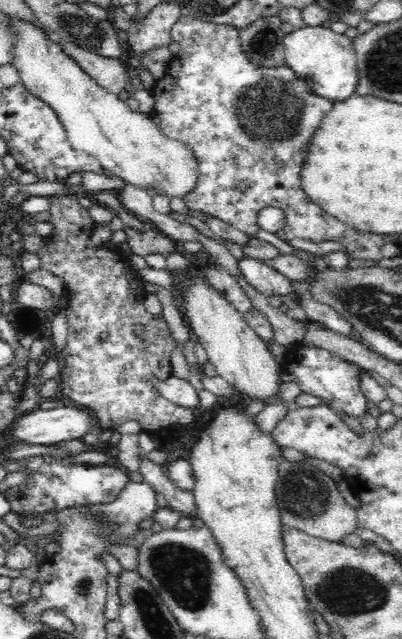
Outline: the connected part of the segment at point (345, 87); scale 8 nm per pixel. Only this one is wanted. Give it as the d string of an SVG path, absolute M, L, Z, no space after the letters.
M303 26L296 28L284 38L284 56L286 65L303 78L311 91L325 100L342 102L357 95L358 57L354 49L354 41L321 26Z

